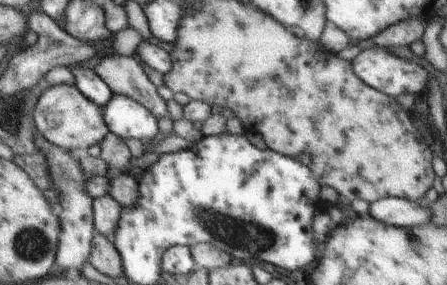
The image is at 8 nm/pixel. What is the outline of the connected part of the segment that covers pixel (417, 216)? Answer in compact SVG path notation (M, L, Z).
M386 197L372 202L370 215L372 219L394 227L410 228L431 222L427 201L416 203L396 197Z

